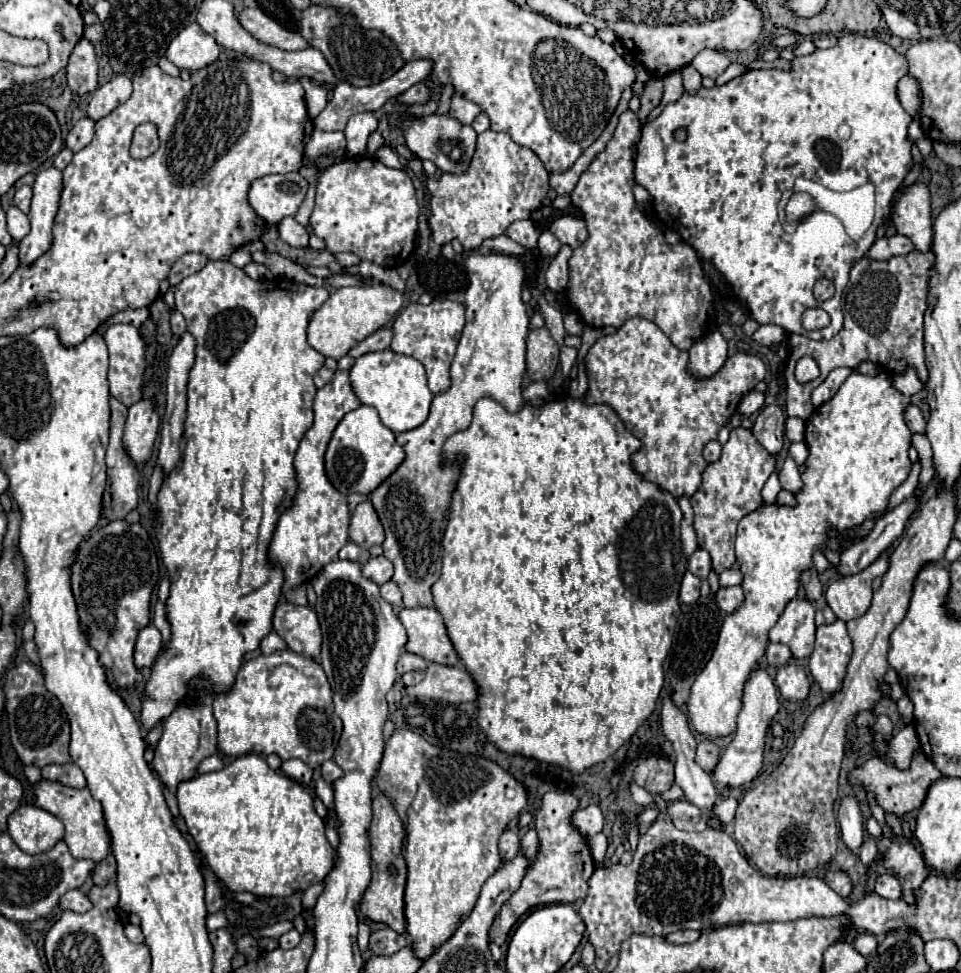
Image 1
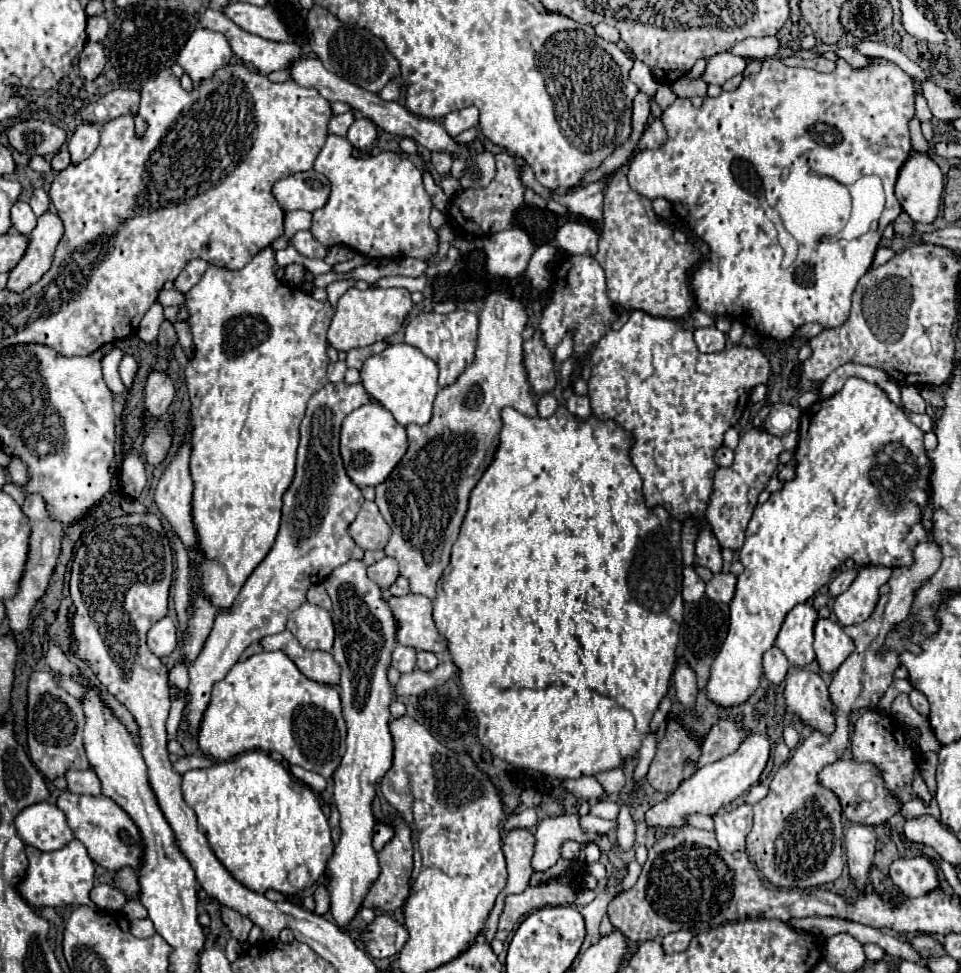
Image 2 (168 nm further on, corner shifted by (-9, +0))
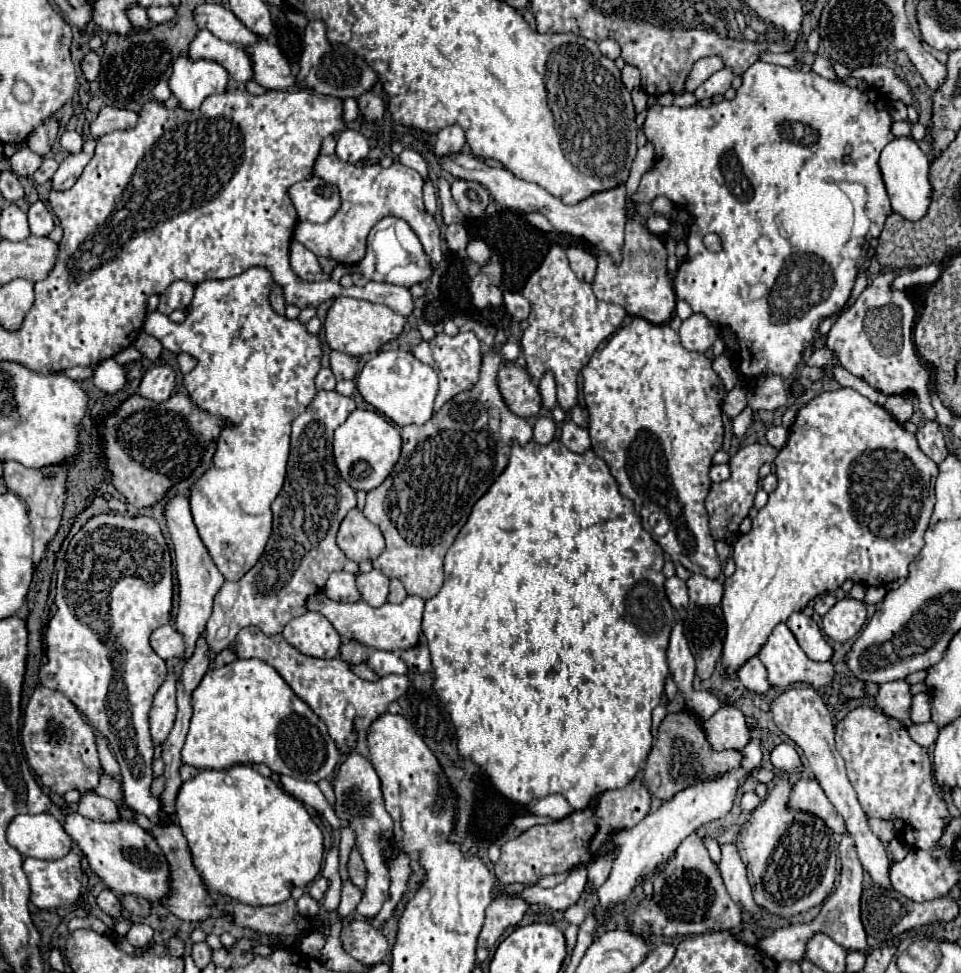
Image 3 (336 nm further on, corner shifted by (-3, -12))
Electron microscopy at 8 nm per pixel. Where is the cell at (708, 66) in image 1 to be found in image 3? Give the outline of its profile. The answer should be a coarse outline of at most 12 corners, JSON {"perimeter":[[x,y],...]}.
{"perimeter":[[730,68],[712,74],[696,88],[698,100],[724,94],[734,78]]}

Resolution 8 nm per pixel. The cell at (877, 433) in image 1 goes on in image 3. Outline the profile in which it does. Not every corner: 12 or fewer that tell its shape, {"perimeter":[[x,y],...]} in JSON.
{"perimeter":[[852,388],[802,406],[734,544],[722,666],[906,578],[938,466]]}

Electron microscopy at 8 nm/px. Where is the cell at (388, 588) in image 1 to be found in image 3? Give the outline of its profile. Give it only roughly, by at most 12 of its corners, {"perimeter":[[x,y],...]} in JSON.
{"perimeter":[[390,580],[388,602],[402,602],[408,594],[400,580]]}

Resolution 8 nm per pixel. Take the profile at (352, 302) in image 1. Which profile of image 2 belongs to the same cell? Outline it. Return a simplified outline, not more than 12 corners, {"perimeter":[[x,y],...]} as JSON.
{"perimeter":[[348,288],[328,342],[340,352],[396,334],[406,288]]}

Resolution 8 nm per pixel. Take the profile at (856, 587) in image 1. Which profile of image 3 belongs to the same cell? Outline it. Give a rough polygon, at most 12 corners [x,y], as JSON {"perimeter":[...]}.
{"perimeter":[[842,598],[822,618],[834,642],[862,630],[866,604]]}

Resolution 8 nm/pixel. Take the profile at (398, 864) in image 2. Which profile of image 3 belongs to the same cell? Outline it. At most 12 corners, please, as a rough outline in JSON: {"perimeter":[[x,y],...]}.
{"perimeter":[[358,846],[352,848],[346,868],[352,884],[362,892],[366,886],[366,866]]}

